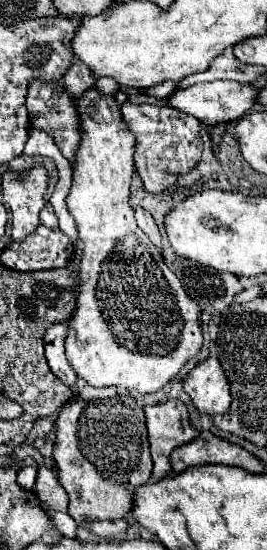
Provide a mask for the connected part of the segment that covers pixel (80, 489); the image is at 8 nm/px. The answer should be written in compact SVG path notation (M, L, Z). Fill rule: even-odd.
M128 395L92 401L68 401L56 419L56 441L52 457L58 481L70 497L68 513L76 523L84 519L126 519L134 507L136 487L146 485L152 475L152 459L142 407L138 407L136 401Z

